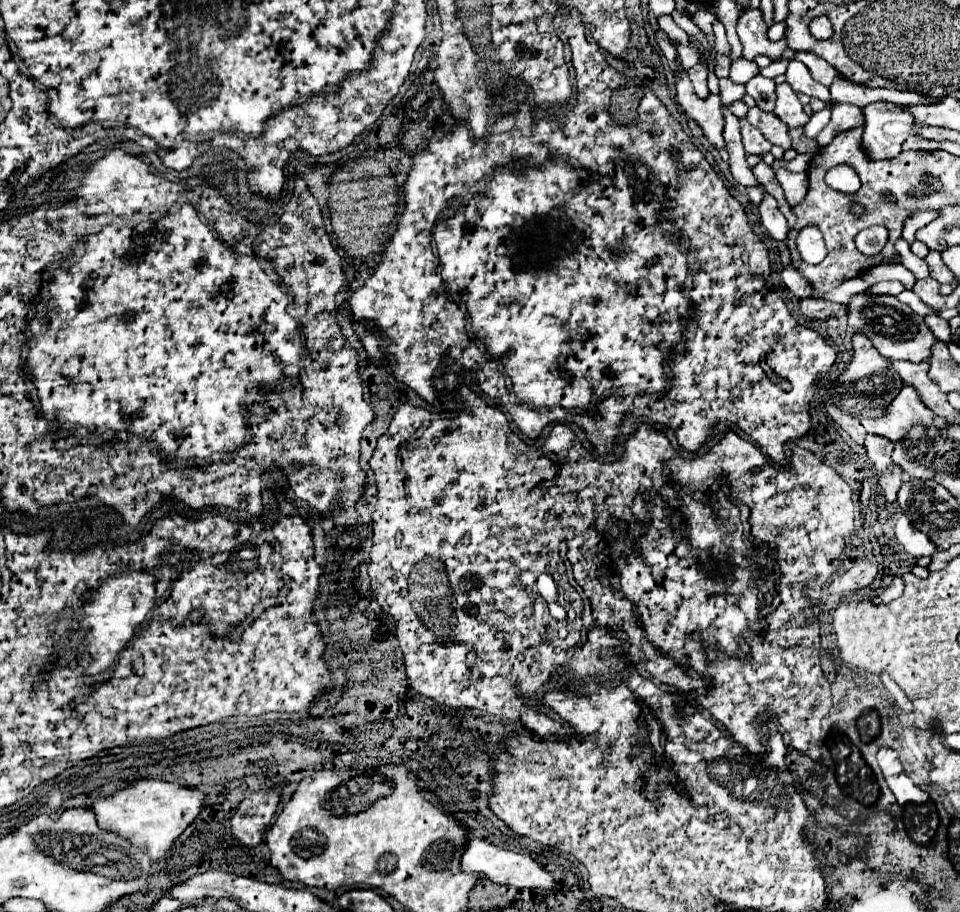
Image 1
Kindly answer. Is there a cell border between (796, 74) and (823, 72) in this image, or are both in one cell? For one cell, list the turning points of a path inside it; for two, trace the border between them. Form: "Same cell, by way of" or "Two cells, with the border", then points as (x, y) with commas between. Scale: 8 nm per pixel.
Two cells, with the border (794, 60), (803, 62), (812, 73), (814, 80), (829, 87)

